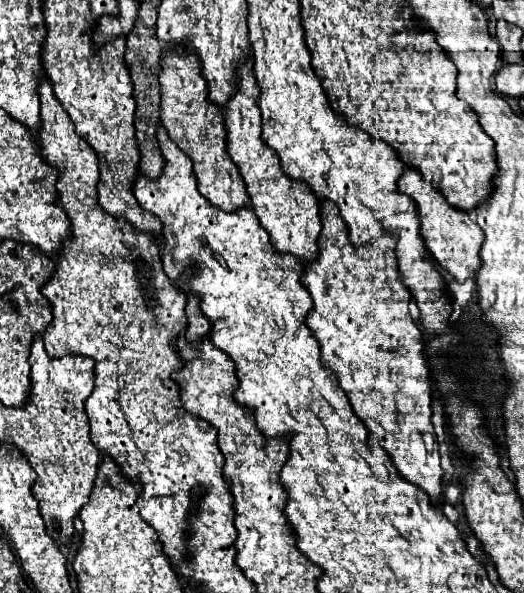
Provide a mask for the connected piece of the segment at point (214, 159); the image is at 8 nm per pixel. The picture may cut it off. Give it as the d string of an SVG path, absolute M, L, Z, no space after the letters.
M164 51L160 69L160 95L162 95L162 125L168 137L182 149L194 163L198 191L222 211L238 211L250 205L246 185L226 151L224 115L214 105L208 105L208 89L200 77L200 61L184 51Z

